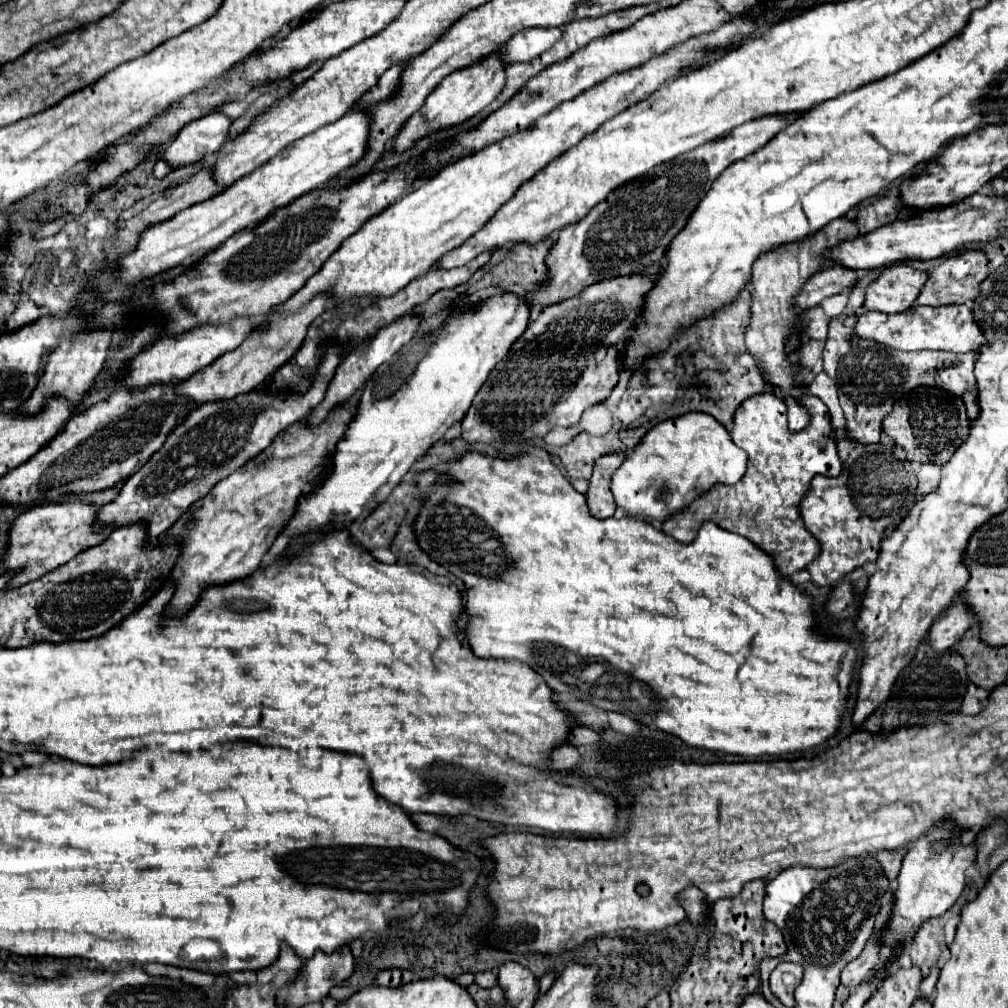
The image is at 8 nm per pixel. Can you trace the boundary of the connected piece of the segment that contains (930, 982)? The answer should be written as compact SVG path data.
M934 966L934 968L930 970L930 974L928 974L928 976L922 980L922 984L920 984L920 994L922 994L924 998L930 998L930 1000L932 1000L934 992L936 992L938 972L940 972L940 968L938 968L938 966Z

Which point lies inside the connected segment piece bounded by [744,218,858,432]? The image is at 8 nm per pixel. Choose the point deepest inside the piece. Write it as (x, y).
(777, 276)

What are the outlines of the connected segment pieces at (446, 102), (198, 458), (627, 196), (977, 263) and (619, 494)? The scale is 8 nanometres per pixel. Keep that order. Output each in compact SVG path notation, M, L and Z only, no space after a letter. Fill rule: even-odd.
M498 52L490 54L480 64L474 64L470 68L462 68L462 70L452 72L428 96L426 104L416 114L412 114L406 120L406 124L400 128L400 132L398 132L396 140L394 140L392 152L394 154L402 154L402 152L410 150L420 138L424 138L424 136L428 136L432 132L438 132L438 130L444 130L444 128L452 128L452 126L460 126L468 118L476 116L482 108L486 108L500 94L500 90L504 88L504 82L506 82L504 62L500 60Z
M326 348L322 368L318 368L318 376L314 384L310 384L306 396L274 400L274 396L266 396L266 392L258 392L256 388L254 392L234 396L234 400L218 400L218 404L202 404L202 408L192 410L190 416L170 432L164 446L126 480L118 498L100 508L98 524L124 526L146 522L148 538L164 534L196 500L206 496L214 484L256 458L290 424L304 420L324 400L326 388L340 362L342 352L338 352L338 348Z
M764 116L734 128L730 136L702 144L686 154L682 162L662 164L652 172L616 188L602 204L596 204L586 218L570 228L562 228L558 242L550 250L546 262L550 266L550 284L542 286L530 302L548 306L566 298L578 296L586 286L602 282L612 276L626 276L658 264L672 238L682 232L690 214L710 190L712 182L734 162L754 154L766 146L782 128L792 124L796 116L784 122L780 116Z
M968 250L962 254L954 254L948 256L942 264L938 264L932 272L928 282L924 284L920 296L914 300L914 308L916 306L950 306L950 304L966 304L968 300L976 300L978 292L980 292L980 284L982 280L986 280L986 276L990 274L988 270L988 258L982 250Z
M688 412L686 416L676 416L674 420L656 424L654 428L650 428L650 432L646 432L640 444L620 464L618 472L614 472L612 494L616 504L624 508L628 516L666 520L680 508L688 506L698 496L702 496L704 486L712 488L714 484L736 484L746 472L746 460L748 460L746 452L732 442L728 430L722 424L718 424L718 420L706 416L704 412Z

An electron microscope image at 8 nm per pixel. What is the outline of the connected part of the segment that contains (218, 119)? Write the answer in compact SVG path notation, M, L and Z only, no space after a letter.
M212 112L210 116L202 116L200 120L194 120L186 124L180 134L162 148L160 158L170 168L180 168L188 164L200 162L206 154L218 152L218 148L224 144L228 136L230 120L222 112Z

